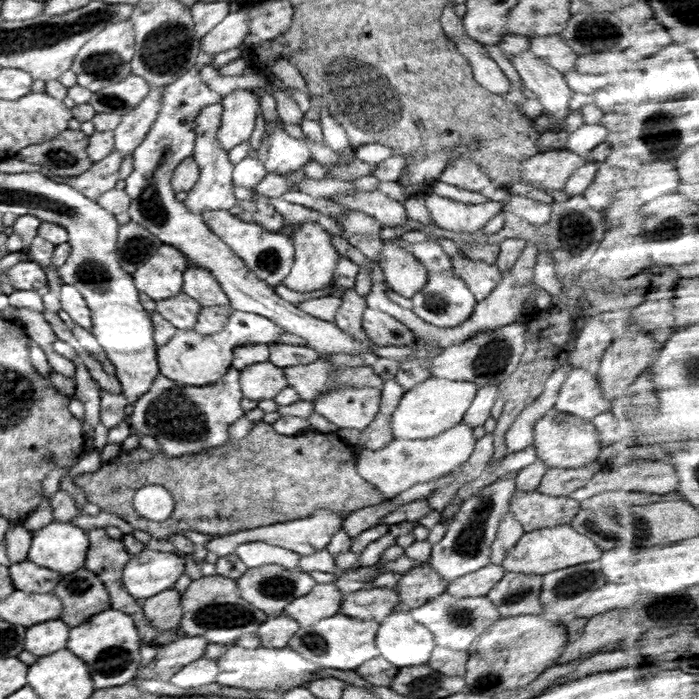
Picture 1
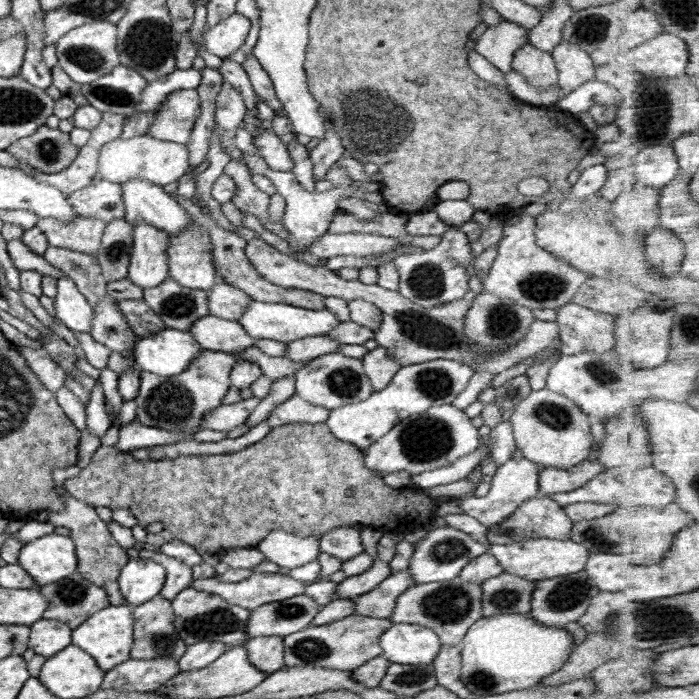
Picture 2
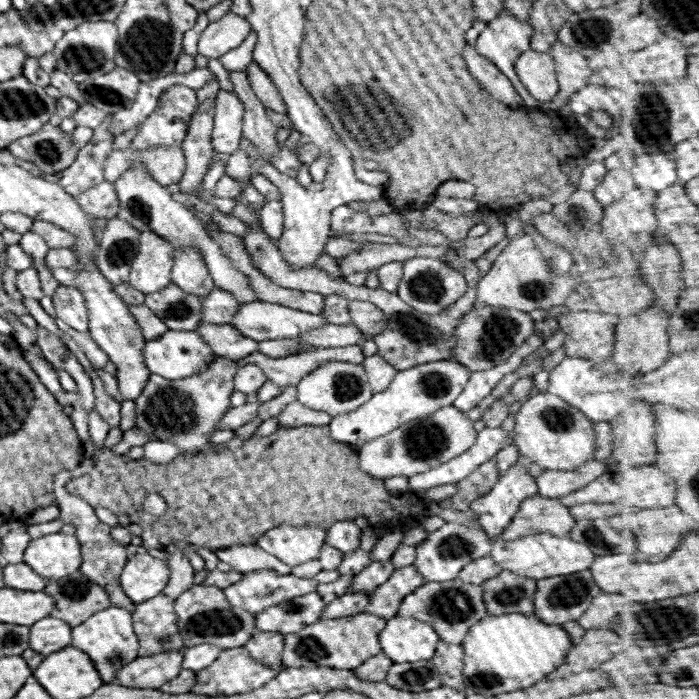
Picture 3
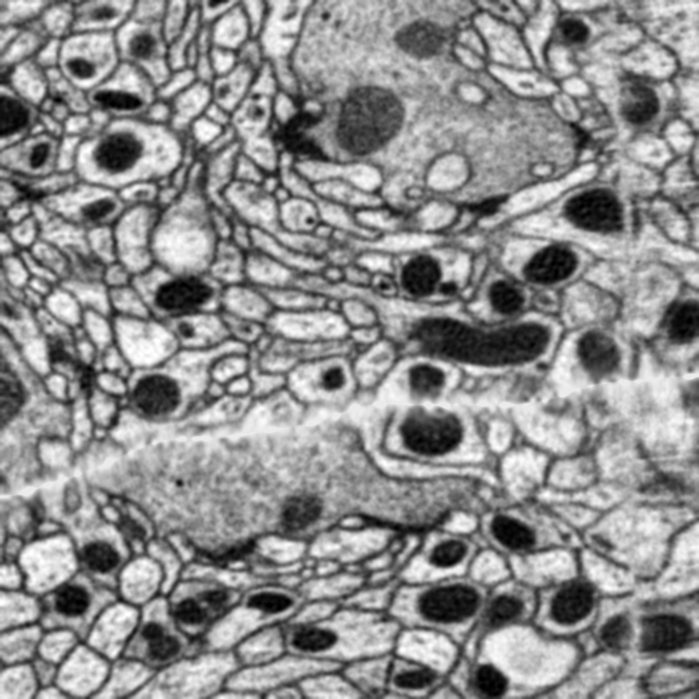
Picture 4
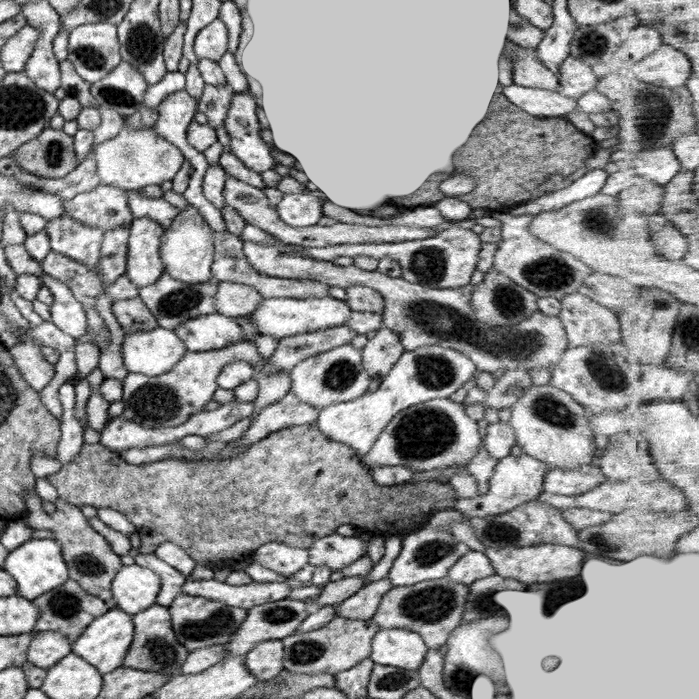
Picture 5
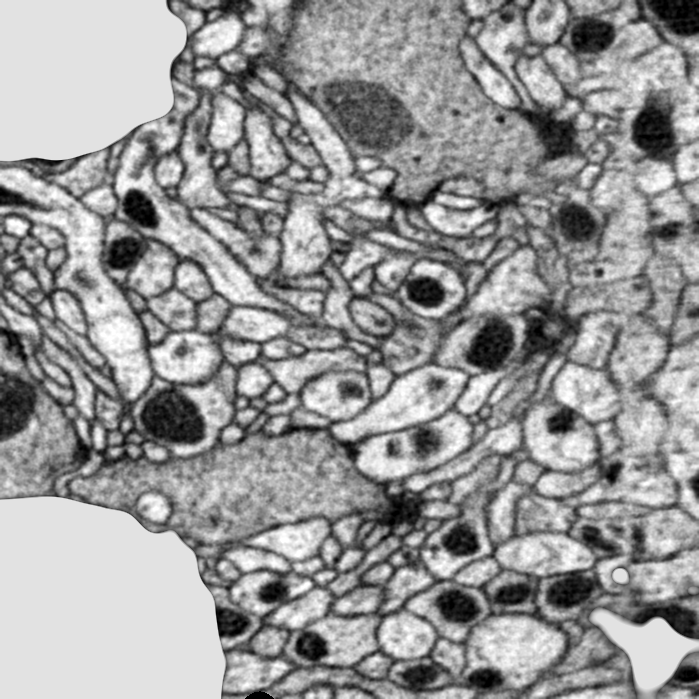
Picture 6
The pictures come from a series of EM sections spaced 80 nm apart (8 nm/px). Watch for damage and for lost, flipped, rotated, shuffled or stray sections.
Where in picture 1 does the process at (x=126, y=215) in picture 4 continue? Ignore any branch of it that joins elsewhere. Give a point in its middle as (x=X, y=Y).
(x=161, y=278)

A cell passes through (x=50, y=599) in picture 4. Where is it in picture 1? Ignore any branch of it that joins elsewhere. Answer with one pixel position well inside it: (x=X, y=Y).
(x=84, y=596)

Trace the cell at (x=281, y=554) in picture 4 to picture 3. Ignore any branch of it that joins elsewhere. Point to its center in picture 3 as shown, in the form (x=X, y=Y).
(x=294, y=546)

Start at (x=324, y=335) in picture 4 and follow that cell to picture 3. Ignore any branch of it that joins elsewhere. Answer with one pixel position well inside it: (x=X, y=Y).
(x=260, y=321)

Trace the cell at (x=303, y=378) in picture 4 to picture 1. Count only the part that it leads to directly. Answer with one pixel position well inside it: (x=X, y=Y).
(x=348, y=408)

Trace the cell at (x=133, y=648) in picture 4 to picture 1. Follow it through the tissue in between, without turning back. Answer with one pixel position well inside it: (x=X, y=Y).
(x=164, y=611)

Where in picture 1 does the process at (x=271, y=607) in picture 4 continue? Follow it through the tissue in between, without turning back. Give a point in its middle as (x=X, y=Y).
(x=324, y=602)

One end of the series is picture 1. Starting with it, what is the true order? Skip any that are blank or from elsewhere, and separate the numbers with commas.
1, 6, 3, 2, 5, 4

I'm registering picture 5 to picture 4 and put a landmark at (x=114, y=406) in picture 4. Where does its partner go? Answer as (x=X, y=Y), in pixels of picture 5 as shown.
(x=107, y=411)

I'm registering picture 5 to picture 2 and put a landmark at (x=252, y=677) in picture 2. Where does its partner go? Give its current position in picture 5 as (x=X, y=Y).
(x=253, y=679)

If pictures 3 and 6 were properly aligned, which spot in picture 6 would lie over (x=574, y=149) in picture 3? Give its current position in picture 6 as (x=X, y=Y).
(x=574, y=149)

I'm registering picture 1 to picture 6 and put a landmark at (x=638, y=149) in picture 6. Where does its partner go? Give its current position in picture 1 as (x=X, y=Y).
(x=642, y=147)

